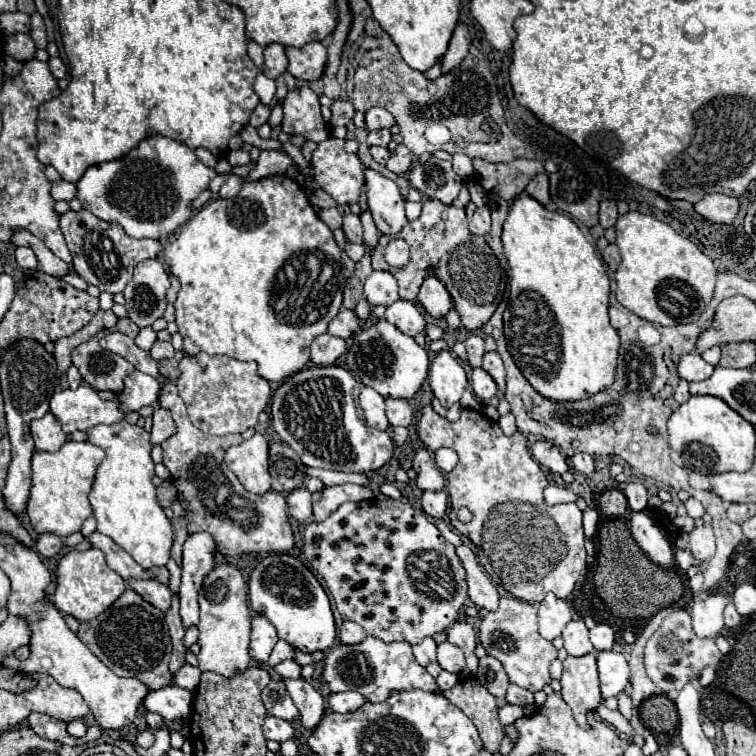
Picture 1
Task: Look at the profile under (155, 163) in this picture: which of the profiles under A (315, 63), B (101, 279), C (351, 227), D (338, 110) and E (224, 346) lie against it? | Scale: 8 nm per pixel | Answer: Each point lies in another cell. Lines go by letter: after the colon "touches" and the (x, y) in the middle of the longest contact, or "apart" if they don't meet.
A: apart
B: touches (119, 225)
C: apart
D: apart
E: touches (183, 224)

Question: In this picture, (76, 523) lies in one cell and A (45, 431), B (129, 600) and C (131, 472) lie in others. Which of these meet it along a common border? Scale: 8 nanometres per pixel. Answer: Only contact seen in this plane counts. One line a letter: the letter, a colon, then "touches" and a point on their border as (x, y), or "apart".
A: touches (51, 451)
B: apart
C: touches (95, 473)

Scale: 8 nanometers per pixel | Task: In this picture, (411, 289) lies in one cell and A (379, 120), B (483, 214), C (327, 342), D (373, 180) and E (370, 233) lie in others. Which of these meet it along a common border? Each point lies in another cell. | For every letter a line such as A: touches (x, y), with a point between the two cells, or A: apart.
A: apart
B: touches (471, 232)
C: apart
D: touches (401, 228)
E: touches (376, 245)

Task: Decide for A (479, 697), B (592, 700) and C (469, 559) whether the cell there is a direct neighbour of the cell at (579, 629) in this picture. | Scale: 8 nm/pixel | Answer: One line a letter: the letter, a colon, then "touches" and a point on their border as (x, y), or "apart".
A: apart
B: touches (581, 655)
C: apart

